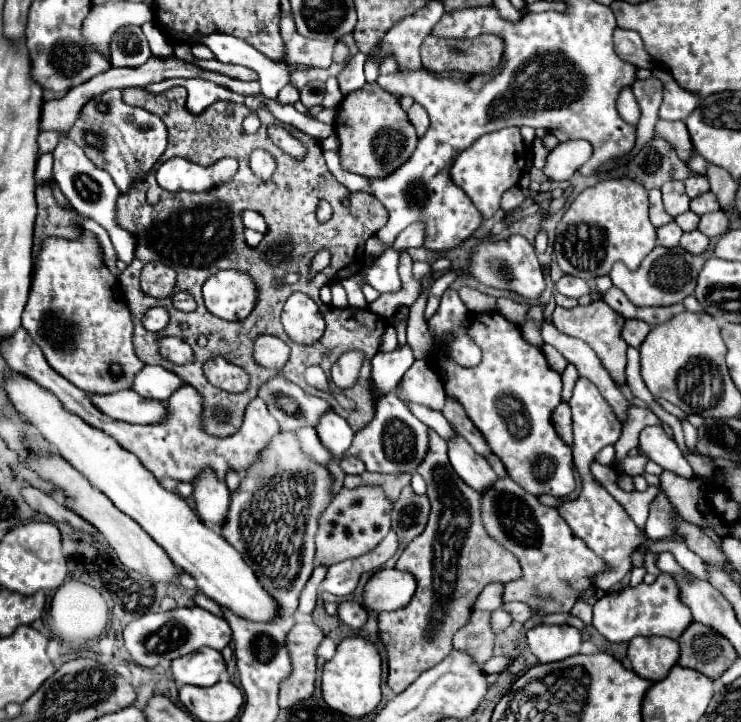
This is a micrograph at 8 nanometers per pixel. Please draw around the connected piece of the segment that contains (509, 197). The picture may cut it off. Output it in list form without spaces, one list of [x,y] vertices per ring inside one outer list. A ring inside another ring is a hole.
[[[513,186],[513,190],[507,190],[505,196],[503,196],[503,202],[501,202],[501,208],[505,212],[515,212],[517,206],[521,206],[525,202],[525,194],[519,186]]]

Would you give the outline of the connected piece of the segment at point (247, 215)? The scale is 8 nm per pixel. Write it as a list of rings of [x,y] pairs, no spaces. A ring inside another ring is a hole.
[[[247,210],[247,212],[243,212],[242,221],[247,228],[251,228],[251,230],[257,230],[257,232],[261,232],[261,234],[265,234],[267,232],[267,224],[265,224],[265,220],[261,214],[257,214],[257,212],[251,212],[251,210]]]

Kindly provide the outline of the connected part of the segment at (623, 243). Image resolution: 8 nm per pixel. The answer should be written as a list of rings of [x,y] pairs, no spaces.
[[[629,178],[603,180],[593,188],[585,188],[567,208],[557,224],[555,252],[557,262],[565,274],[591,280],[609,274],[613,262],[621,260],[625,266],[639,268],[641,260],[657,244],[655,228],[649,222],[648,192]]]

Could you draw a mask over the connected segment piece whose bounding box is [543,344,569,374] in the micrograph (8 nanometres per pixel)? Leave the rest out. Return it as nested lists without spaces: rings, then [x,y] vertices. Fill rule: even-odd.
[[[545,344],[545,346],[543,346],[543,354],[545,354],[549,366],[551,366],[555,372],[559,372],[559,374],[561,374],[561,372],[565,370],[565,366],[569,364],[553,346],[547,346],[547,344]]]

